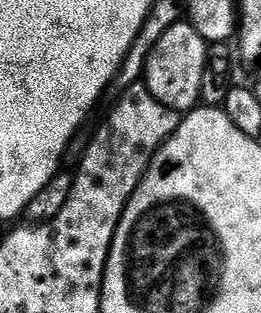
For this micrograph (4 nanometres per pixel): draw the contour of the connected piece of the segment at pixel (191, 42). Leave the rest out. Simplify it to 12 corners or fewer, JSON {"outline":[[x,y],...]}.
{"outline":[[191,24],[169,26],[143,80],[180,114],[200,103],[207,41]]}

